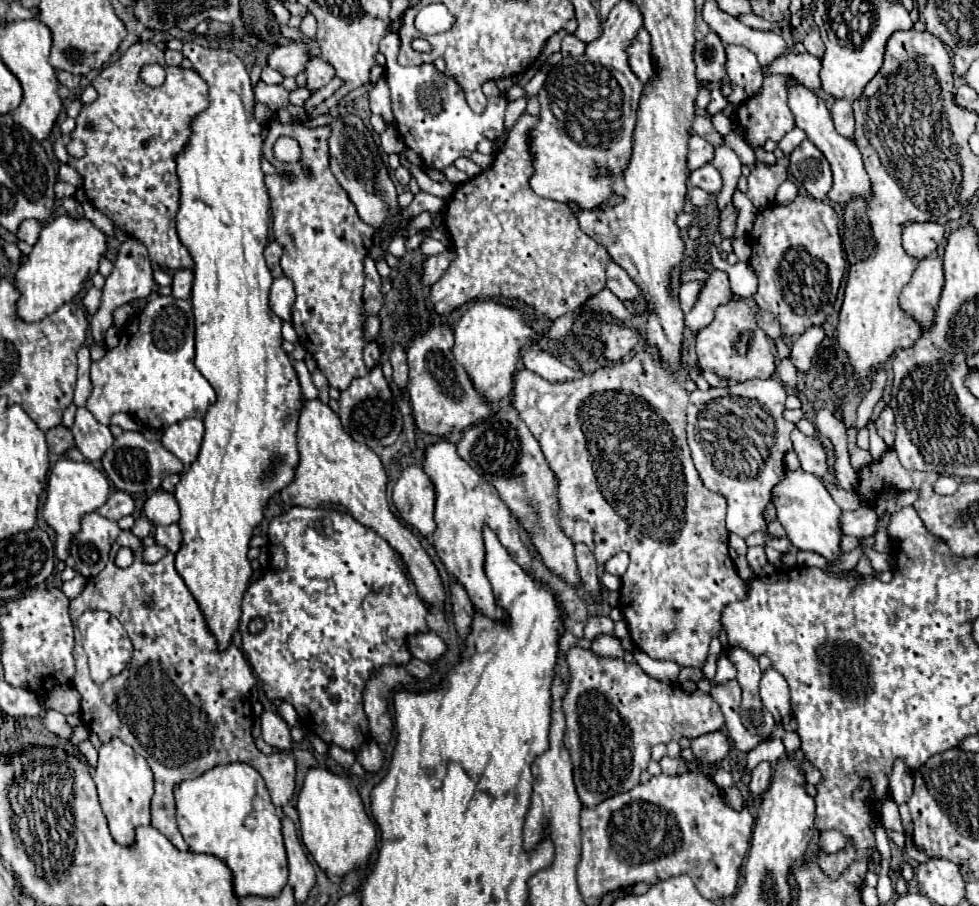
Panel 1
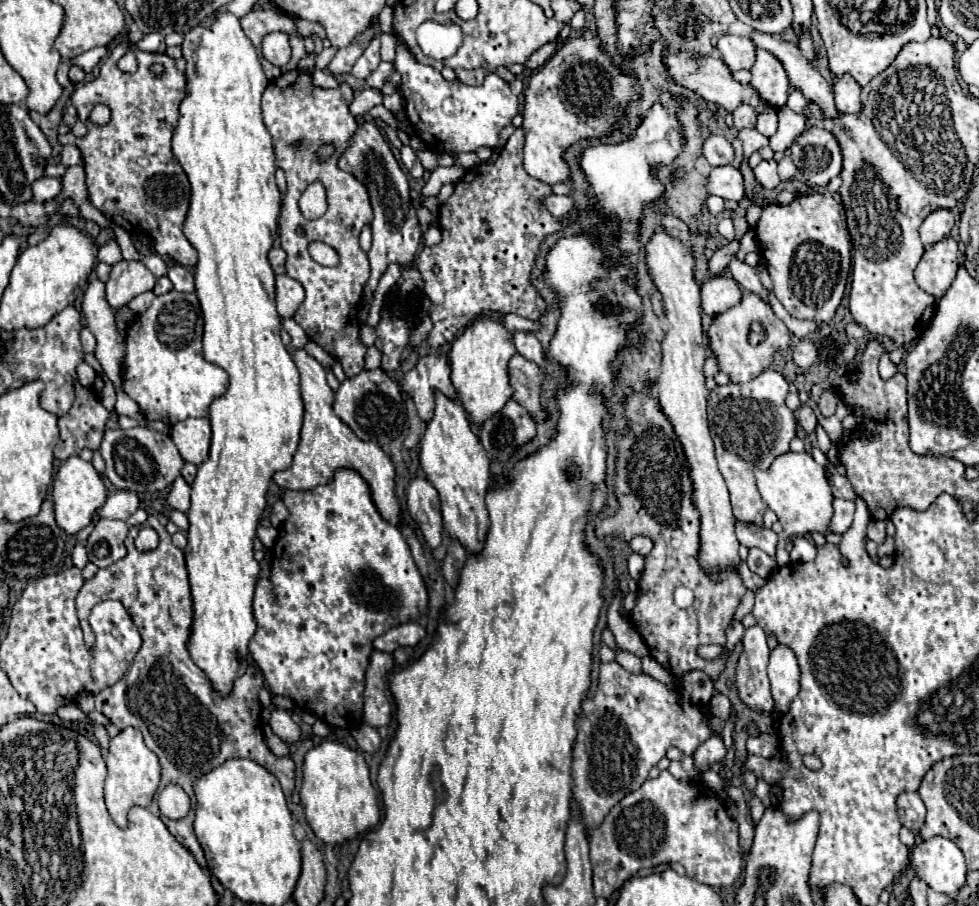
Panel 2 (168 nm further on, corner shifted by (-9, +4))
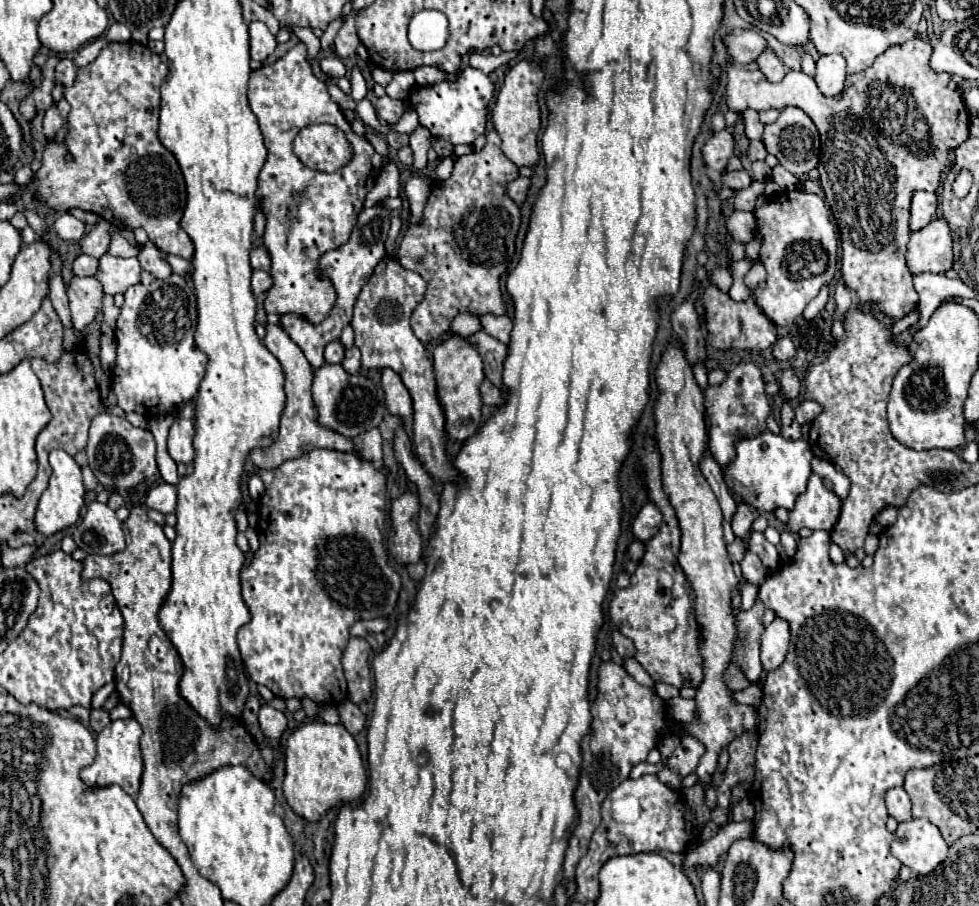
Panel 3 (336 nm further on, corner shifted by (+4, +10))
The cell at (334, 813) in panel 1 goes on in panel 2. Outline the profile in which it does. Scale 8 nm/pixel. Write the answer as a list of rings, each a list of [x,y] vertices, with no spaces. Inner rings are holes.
[[[324,740],[306,754],[300,798],[310,828],[328,846],[354,840],[358,834],[378,826],[380,822],[378,798],[364,756],[336,740]]]

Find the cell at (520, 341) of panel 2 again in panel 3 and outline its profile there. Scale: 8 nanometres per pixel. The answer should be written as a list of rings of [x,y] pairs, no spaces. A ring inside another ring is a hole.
[[[483,314],[483,316],[479,316],[479,320],[481,320],[483,330],[485,330],[489,336],[501,340],[503,344],[509,342],[509,334],[511,334],[511,328],[513,328],[513,322],[511,322],[509,316]]]

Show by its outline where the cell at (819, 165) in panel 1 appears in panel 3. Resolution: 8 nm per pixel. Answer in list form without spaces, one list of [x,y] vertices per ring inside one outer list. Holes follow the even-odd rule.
[[[787,106],[779,110],[779,118],[773,124],[765,126],[763,144],[767,152],[773,154],[779,160],[779,164],[785,166],[795,176],[807,174],[819,162],[819,132],[813,120],[801,108],[795,108],[795,106]]]

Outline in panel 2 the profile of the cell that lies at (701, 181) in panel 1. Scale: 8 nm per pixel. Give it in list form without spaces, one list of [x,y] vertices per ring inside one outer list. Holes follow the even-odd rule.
[[[716,166],[712,168],[710,176],[706,178],[706,190],[712,196],[720,196],[724,200],[736,200],[740,202],[744,198],[744,186],[742,186],[742,174],[734,166]]]

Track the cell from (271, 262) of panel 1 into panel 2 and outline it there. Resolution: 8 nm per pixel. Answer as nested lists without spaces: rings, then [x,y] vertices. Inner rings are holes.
[[[276,246],[276,248],[270,250],[268,260],[270,260],[270,264],[272,264],[272,268],[274,268],[276,274],[286,274],[286,266],[284,266],[284,262],[286,262],[286,252],[284,252],[280,246]]]

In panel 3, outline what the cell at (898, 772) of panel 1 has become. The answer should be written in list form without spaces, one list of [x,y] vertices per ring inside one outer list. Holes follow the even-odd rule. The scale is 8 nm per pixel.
[[[891,788],[885,794],[889,816],[893,816],[897,822],[911,820],[911,800],[903,788]]]

